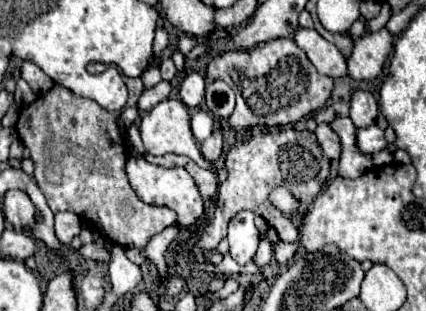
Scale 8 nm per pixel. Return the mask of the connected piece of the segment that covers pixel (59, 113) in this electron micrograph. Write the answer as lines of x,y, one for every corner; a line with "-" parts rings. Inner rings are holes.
54,86
36,102
22,108
20,120
16,124
16,132
24,142
24,146
30,150
30,158
34,162
34,178
40,190
44,192
52,212
62,212
62,210
76,212
82,218
88,218
94,226
104,228
112,242
120,246
144,246
154,234
176,224
176,212
164,206
144,204
134,192
130,192
130,184
124,172
126,144
124,144
124,134
116,126
118,116
120,112
108,112
102,106
98,106
94,100
74,96
70,90
62,86

